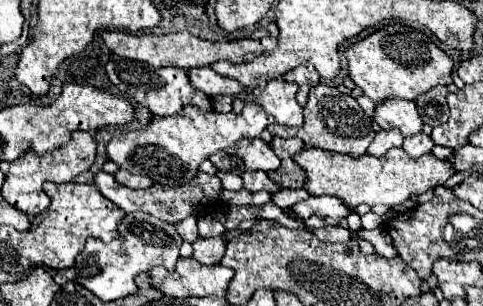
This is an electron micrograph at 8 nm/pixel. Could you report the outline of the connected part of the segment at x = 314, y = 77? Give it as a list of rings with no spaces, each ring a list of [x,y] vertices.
[[[302,62],[298,68],[286,72],[282,76],[284,80],[298,84],[298,94],[296,94],[296,100],[304,106],[306,104],[306,98],[308,98],[308,92],[314,84],[320,82],[320,76],[318,72],[314,70],[314,66],[310,62]]]

